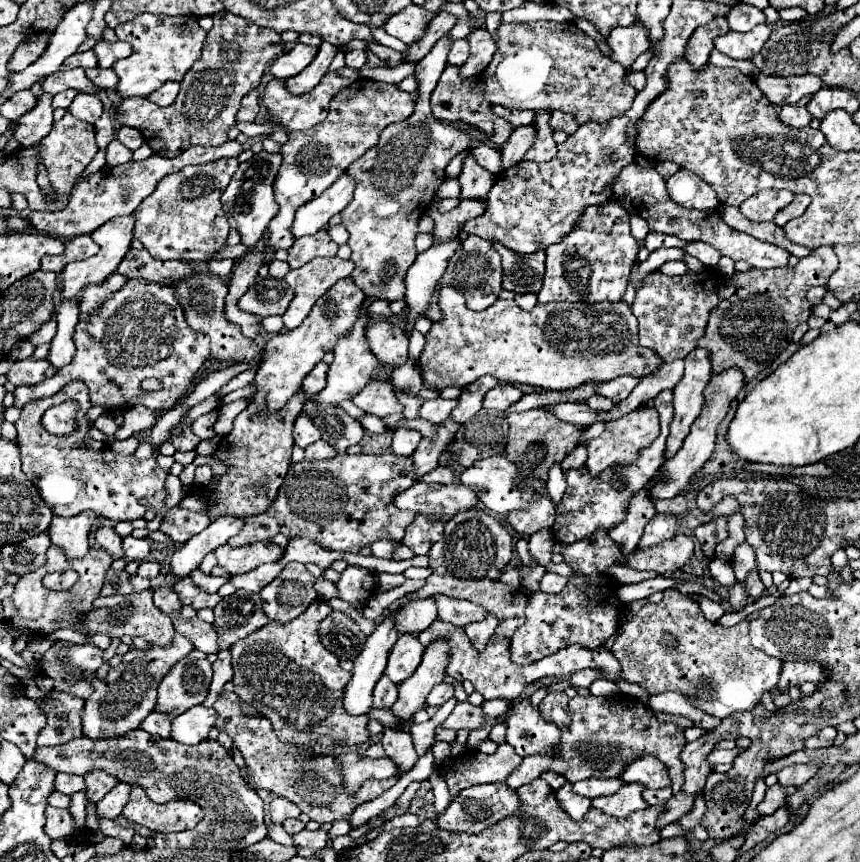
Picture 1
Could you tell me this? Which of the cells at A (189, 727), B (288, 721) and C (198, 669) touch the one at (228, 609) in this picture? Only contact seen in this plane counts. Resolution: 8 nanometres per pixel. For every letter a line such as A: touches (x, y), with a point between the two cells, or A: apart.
A: apart
B: touches (249, 635)
C: apart

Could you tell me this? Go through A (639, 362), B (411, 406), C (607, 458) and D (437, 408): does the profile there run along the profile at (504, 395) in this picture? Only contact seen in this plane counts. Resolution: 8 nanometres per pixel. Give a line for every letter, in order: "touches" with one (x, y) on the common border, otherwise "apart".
A: touches (508, 384)
B: apart
C: apart
D: apart

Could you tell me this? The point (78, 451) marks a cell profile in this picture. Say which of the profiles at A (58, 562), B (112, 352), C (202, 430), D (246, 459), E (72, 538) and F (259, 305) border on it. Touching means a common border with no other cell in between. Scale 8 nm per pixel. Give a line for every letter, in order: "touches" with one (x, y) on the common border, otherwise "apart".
A: apart
B: touches (61, 389)
C: apart
D: apart
E: touches (78, 513)
F: apart

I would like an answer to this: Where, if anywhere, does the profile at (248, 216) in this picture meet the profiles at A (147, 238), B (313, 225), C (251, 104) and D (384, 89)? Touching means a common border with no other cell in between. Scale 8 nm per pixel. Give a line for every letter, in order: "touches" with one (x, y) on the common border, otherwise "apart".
A: touches (222, 194)
B: apart
C: apart
D: touches (273, 190)

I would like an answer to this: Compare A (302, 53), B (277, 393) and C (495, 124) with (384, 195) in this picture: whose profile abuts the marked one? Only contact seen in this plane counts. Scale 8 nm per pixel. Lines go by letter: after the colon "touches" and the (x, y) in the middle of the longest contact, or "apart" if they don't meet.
A: apart
B: touches (358, 286)
C: touches (430, 99)

